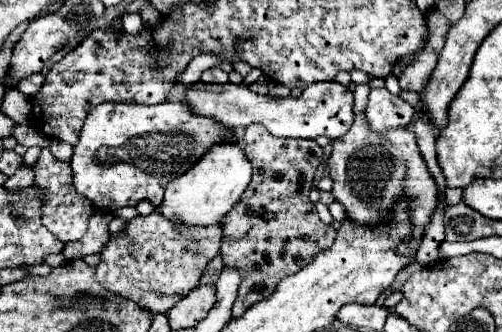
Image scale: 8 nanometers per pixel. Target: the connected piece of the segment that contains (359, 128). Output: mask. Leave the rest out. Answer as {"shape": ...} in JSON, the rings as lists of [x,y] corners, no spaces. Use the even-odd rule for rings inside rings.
{"shape":[[[369,85],[355,87],[355,121],[351,129],[333,141],[333,151],[329,157],[329,171],[333,179],[333,195],[345,205],[347,217],[361,225],[377,225],[391,211],[397,197],[409,199],[411,221],[413,221],[413,241],[399,247],[399,253],[413,255],[421,243],[421,235],[431,221],[435,205],[439,201],[437,185],[427,171],[427,165],[417,149],[415,135],[403,127],[375,133],[369,129],[365,119]]]}

